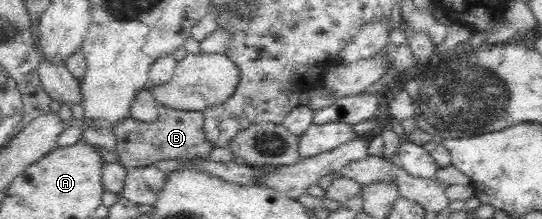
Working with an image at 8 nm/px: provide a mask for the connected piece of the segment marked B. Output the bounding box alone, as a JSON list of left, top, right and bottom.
[113,105,213,169]

